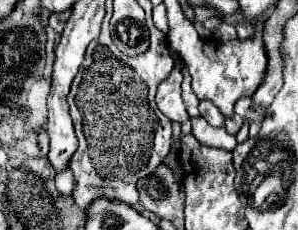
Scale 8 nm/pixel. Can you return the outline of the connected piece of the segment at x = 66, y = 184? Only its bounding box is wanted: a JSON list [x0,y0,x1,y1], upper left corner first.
[56,169,74,195]

